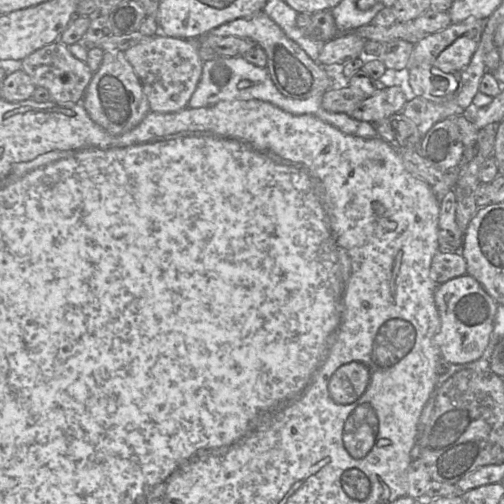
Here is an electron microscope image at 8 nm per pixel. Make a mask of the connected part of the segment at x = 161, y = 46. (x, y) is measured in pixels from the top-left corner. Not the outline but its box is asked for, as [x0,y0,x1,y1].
[125,34,203,113]

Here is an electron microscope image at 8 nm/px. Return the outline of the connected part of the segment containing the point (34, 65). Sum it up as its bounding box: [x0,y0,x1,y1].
[15,40,94,102]

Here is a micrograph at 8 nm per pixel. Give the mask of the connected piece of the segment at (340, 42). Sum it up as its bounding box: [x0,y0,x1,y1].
[317,32,366,66]

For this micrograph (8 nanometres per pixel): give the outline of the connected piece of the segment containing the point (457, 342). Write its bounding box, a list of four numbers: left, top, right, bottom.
[434,274,498,364]

